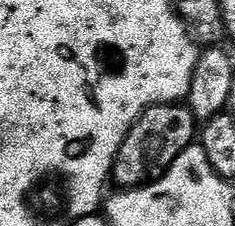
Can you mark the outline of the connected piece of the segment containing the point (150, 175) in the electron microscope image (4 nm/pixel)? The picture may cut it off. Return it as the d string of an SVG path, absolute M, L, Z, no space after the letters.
M187 103L155 104L150 106L134 122L126 134L116 155L110 177L120 190L140 188L163 176L164 172L180 157L198 136L198 121L188 109Z

